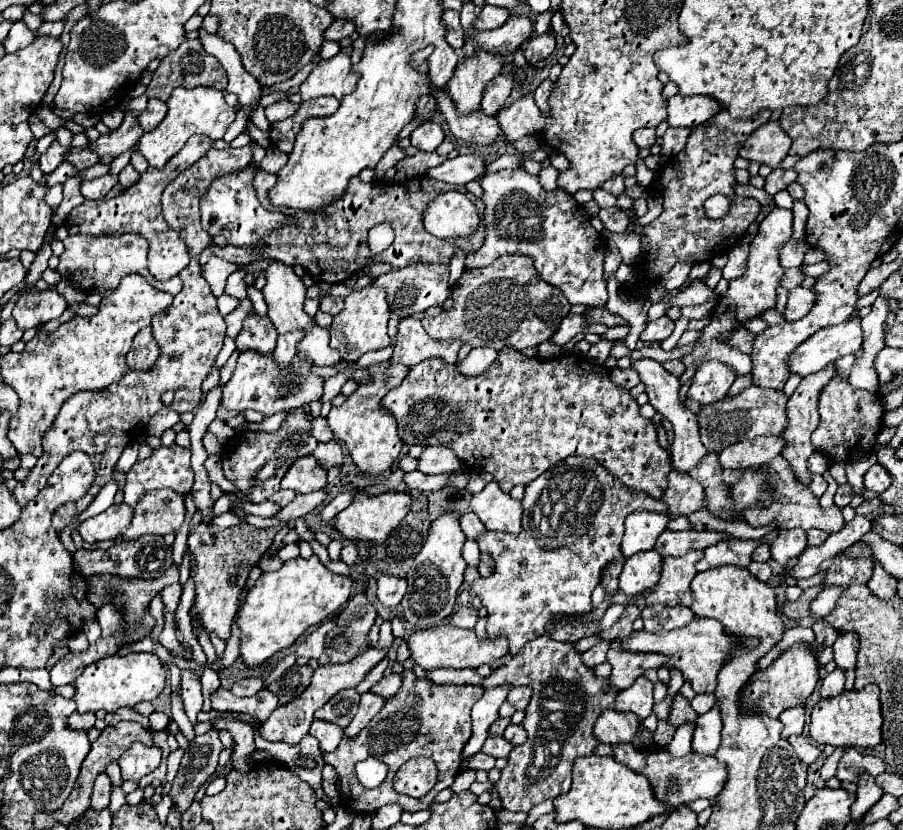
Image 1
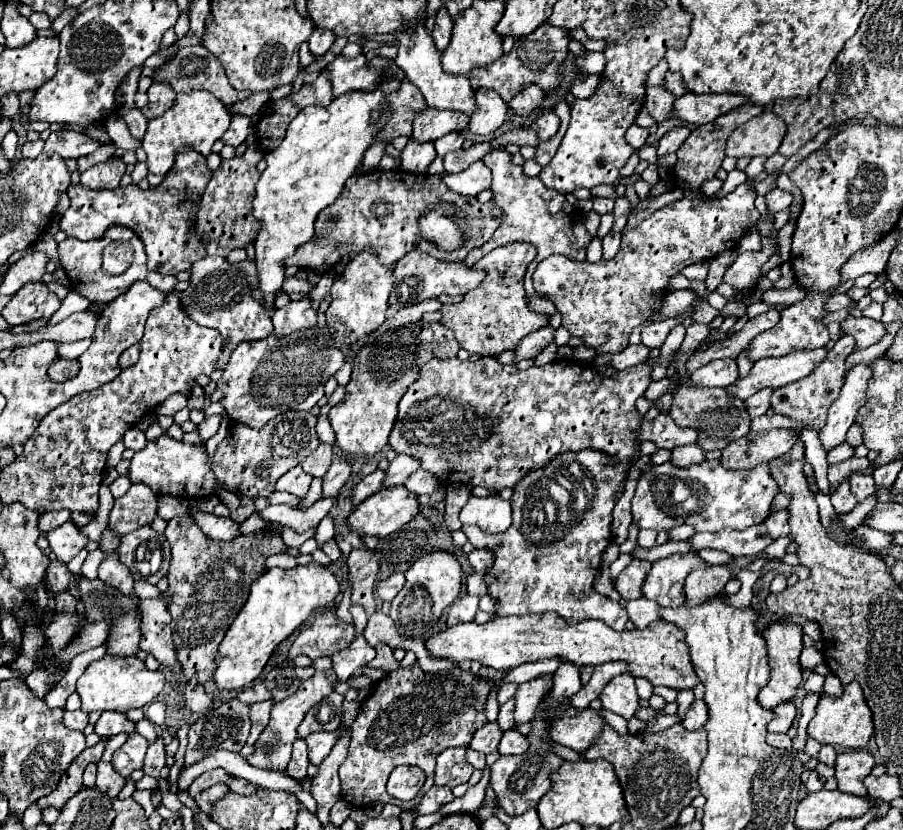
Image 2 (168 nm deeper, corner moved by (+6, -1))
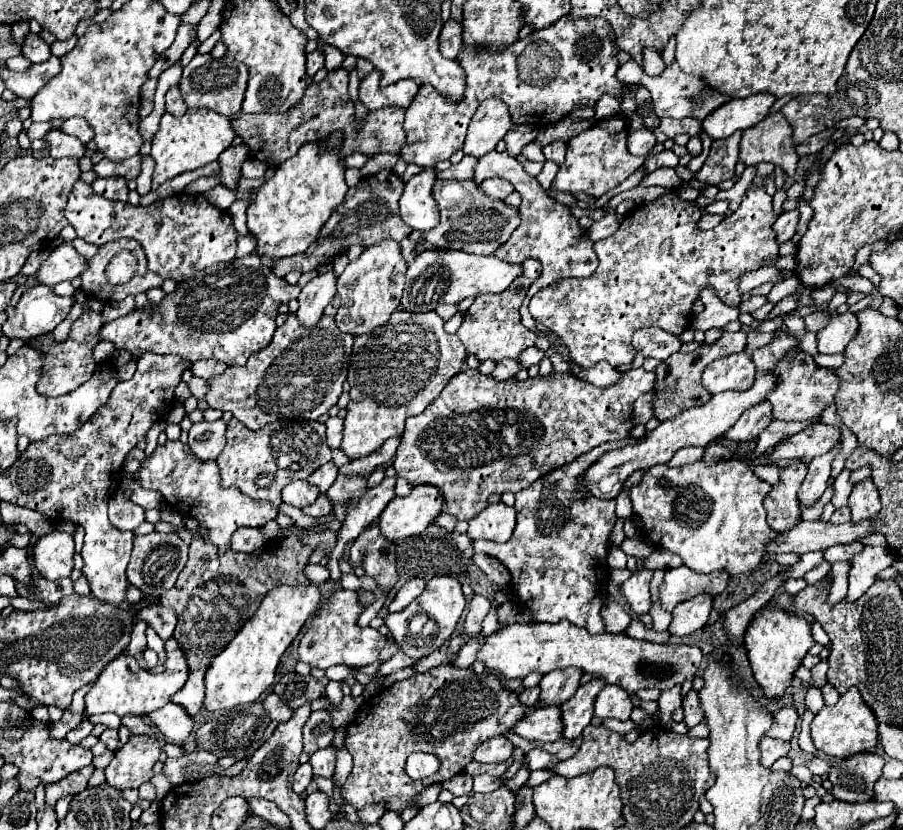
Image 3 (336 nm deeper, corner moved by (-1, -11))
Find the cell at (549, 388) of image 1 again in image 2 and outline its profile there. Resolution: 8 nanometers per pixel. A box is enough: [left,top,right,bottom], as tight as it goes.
[389,356,651,490]

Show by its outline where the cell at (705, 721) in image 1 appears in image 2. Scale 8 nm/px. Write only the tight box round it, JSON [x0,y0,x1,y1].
[683,700,707,730]

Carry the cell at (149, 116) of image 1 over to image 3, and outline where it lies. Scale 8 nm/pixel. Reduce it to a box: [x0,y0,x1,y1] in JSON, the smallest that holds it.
[166,86,188,116]

